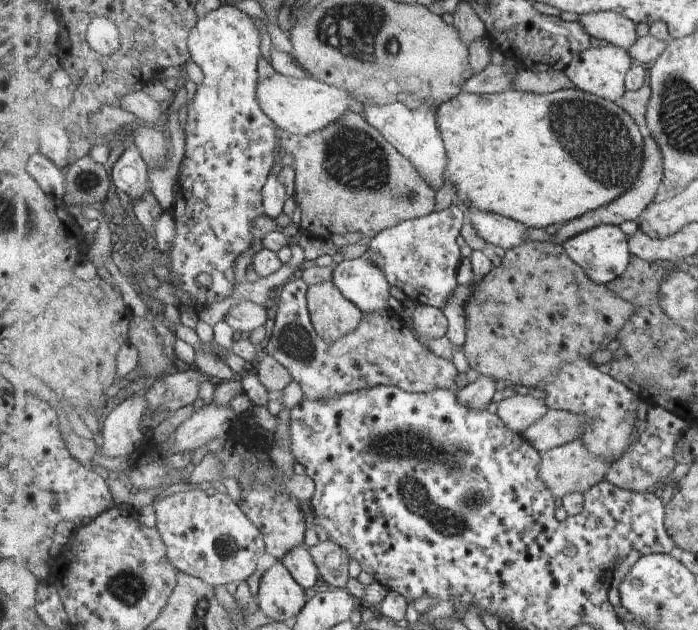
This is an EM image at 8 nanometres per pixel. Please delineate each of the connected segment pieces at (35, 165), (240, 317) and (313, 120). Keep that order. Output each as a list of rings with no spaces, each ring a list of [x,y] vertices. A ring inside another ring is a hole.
[[[31,154],[26,171],[38,180],[48,195],[63,199],[66,176],[61,175],[58,166],[44,154]]]
[[[251,301],[235,304],[224,317],[234,330],[242,334],[264,327],[268,318],[267,308]]]
[[[279,73],[259,81],[257,88],[257,100],[263,112],[275,121],[276,126],[291,134],[301,136],[310,135],[327,128],[329,124],[341,120],[347,116],[351,110],[351,102],[356,97],[351,91],[332,85],[328,81],[323,81],[313,74],[308,74],[305,78],[291,78]]]

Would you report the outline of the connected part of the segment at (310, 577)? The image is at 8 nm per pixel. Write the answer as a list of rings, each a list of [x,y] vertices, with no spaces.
[[[301,544],[301,546],[293,548],[287,556],[283,556],[282,561],[303,588],[315,586],[320,570],[307,545]]]

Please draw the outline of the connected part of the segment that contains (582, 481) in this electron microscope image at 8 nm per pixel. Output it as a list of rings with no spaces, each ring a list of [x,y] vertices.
[[[579,438],[542,454],[539,476],[543,478],[543,482],[547,484],[547,488],[549,488],[557,498],[563,498],[563,496],[575,492],[585,494],[596,484],[603,482],[605,478],[607,478],[607,474],[609,474],[609,470],[611,470],[615,460],[616,459],[611,456],[609,456],[609,458],[603,458],[603,456],[591,454],[591,452],[587,450],[585,442]]]

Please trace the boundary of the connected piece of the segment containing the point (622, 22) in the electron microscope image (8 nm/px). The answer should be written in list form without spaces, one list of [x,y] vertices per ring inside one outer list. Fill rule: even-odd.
[[[589,12],[579,15],[578,21],[593,38],[627,50],[631,50],[639,40],[637,24],[619,12]]]

